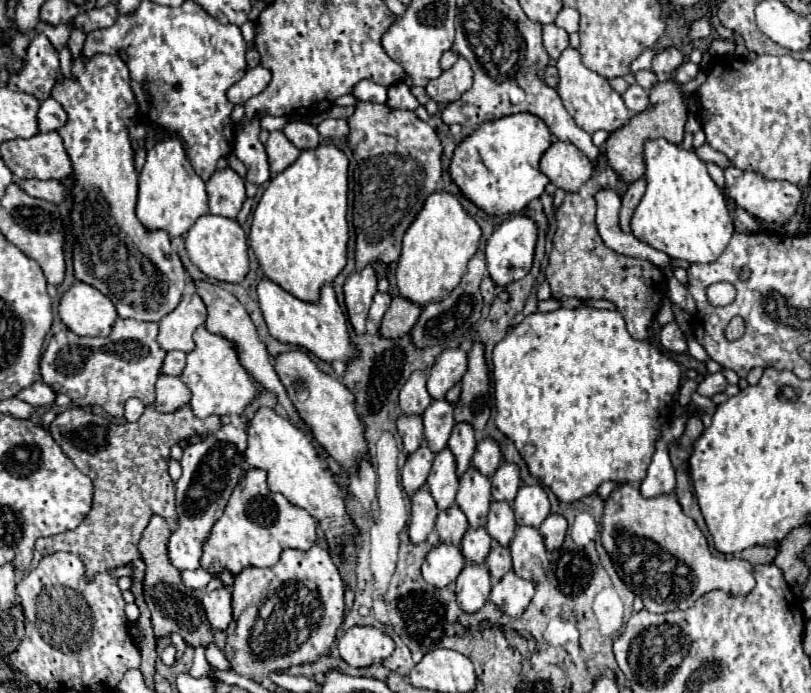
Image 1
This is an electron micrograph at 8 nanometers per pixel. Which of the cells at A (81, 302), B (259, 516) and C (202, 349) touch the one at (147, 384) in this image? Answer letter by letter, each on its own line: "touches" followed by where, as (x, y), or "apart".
A: touches (92, 336)
B: apart
C: apart

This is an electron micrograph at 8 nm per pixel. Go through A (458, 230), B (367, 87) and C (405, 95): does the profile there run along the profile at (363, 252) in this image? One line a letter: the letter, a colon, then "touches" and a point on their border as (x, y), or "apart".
A: touches (411, 223)
B: touches (371, 102)
C: touches (398, 108)

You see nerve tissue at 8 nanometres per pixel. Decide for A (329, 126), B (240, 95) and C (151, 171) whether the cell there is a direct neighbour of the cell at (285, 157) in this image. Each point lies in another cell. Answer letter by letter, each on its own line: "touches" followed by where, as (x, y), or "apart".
A: apart
B: apart
C: apart

